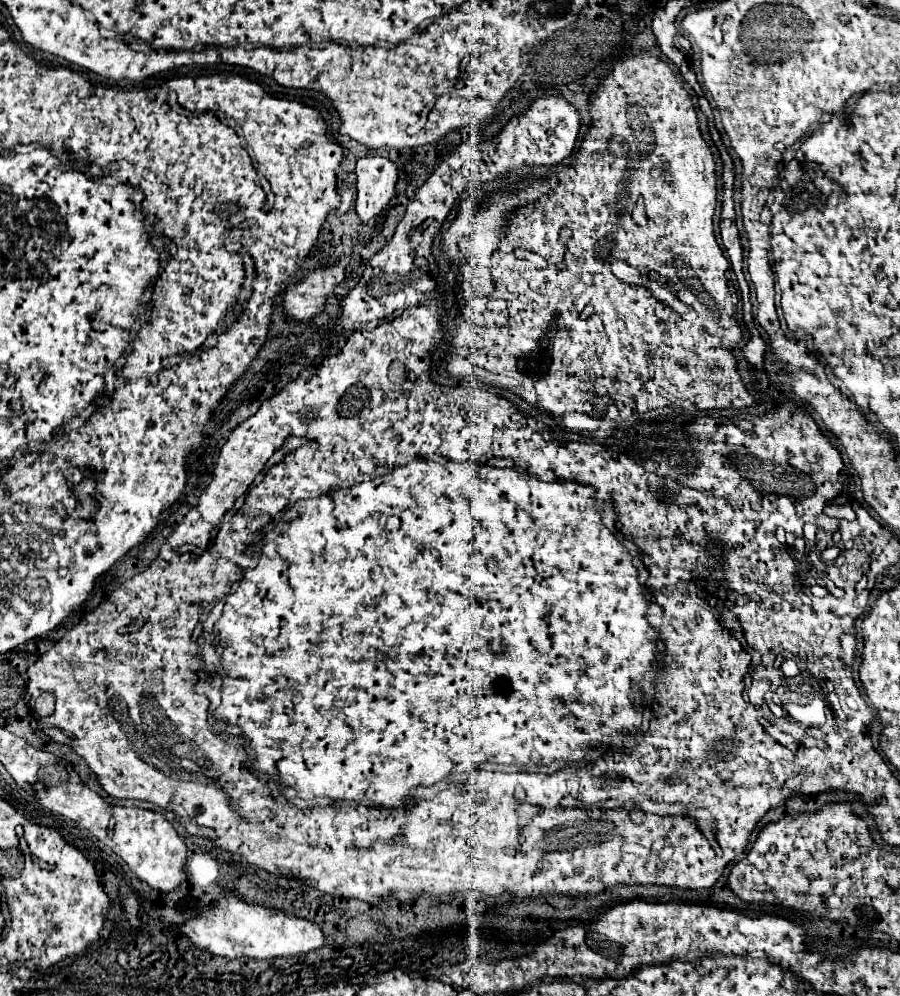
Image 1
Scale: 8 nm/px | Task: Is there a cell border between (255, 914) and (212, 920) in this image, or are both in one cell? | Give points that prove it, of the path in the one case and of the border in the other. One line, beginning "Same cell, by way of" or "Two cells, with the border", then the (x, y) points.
Same cell, by way of (233, 931)

